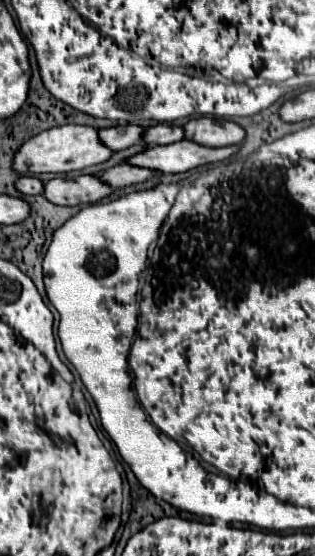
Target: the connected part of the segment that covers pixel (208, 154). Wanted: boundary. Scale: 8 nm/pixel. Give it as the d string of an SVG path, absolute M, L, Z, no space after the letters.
M179 141L163 147L147 147L145 151L129 157L125 163L149 171L159 171L159 173L185 173L189 169L195 169L205 163L215 163L223 161L229 155L233 155L239 147L223 147L223 149L211 149L203 147L191 141Z

